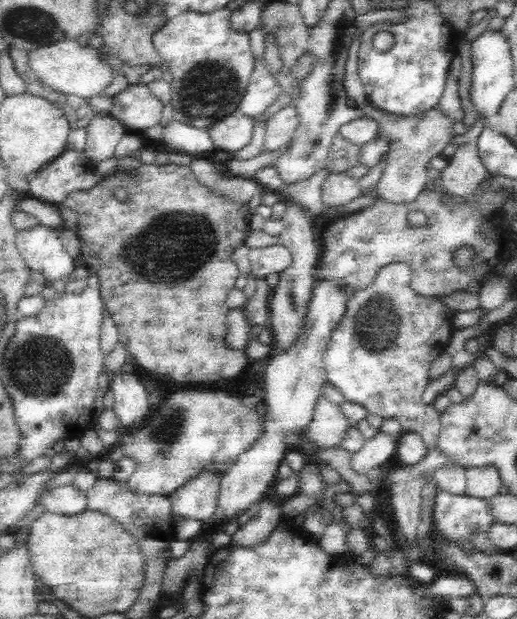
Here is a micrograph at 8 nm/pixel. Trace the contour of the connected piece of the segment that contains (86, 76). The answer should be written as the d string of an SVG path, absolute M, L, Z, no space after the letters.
M63 38L37 49L30 49L27 55L29 67L36 73L37 79L55 92L64 93L69 98L99 97L114 78L109 64L100 58L94 48L81 45L75 40Z

